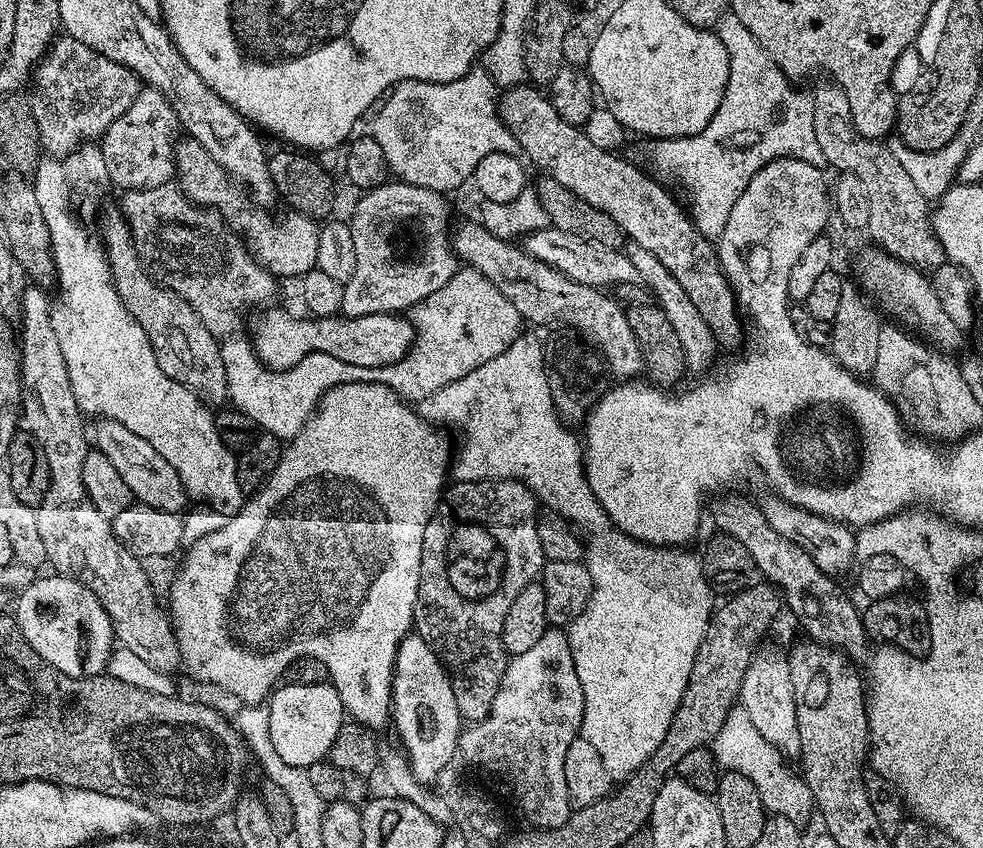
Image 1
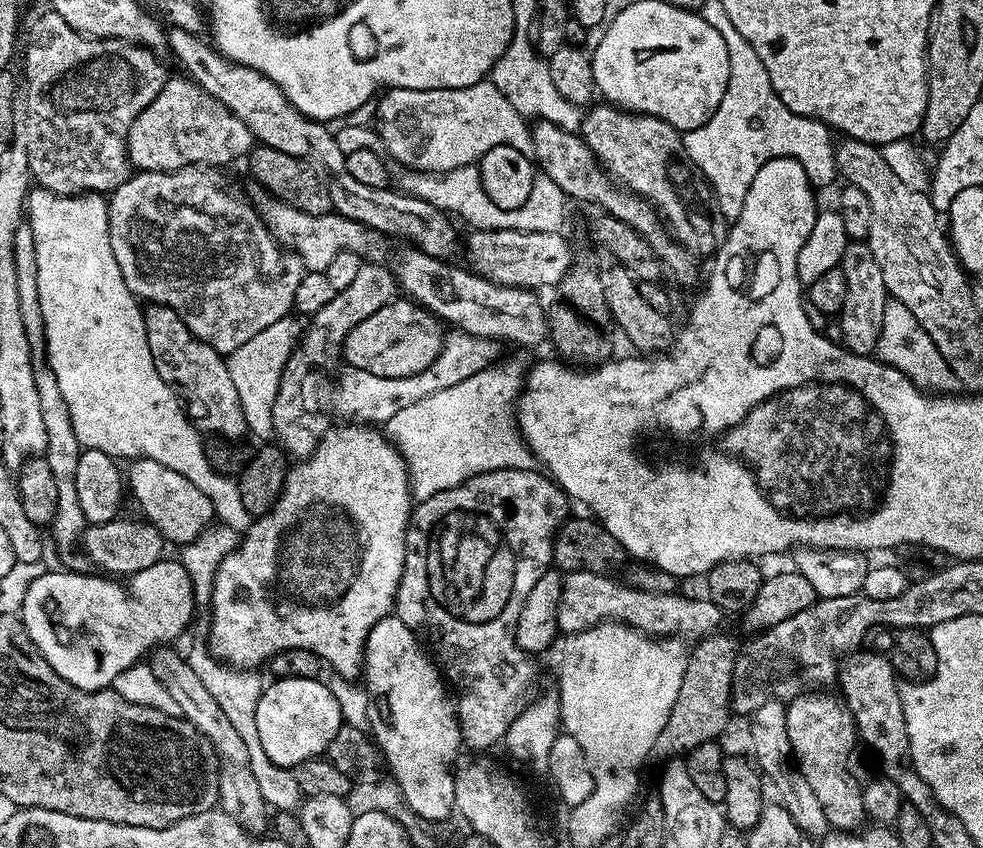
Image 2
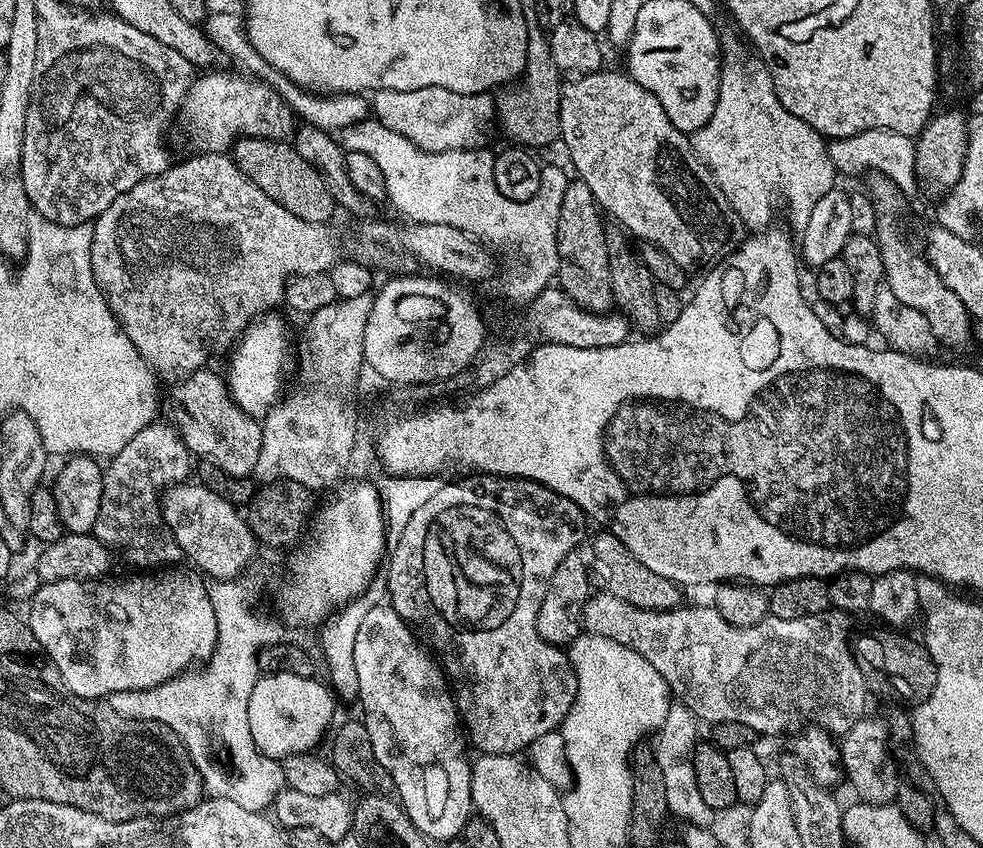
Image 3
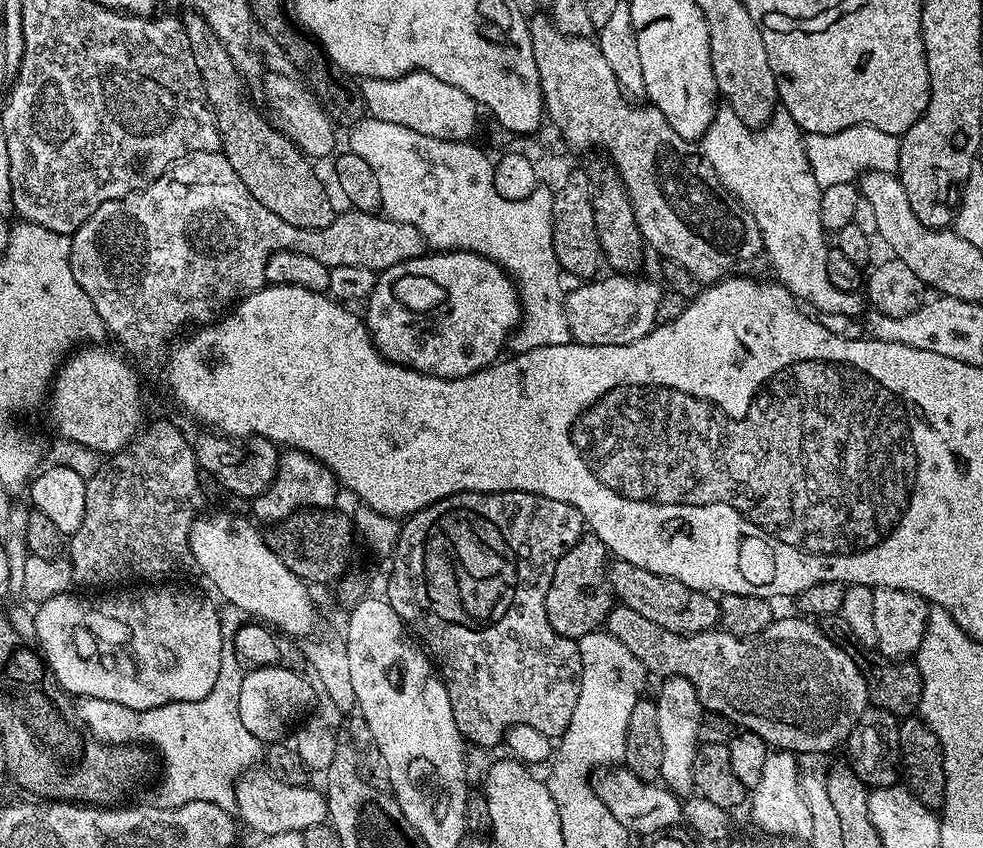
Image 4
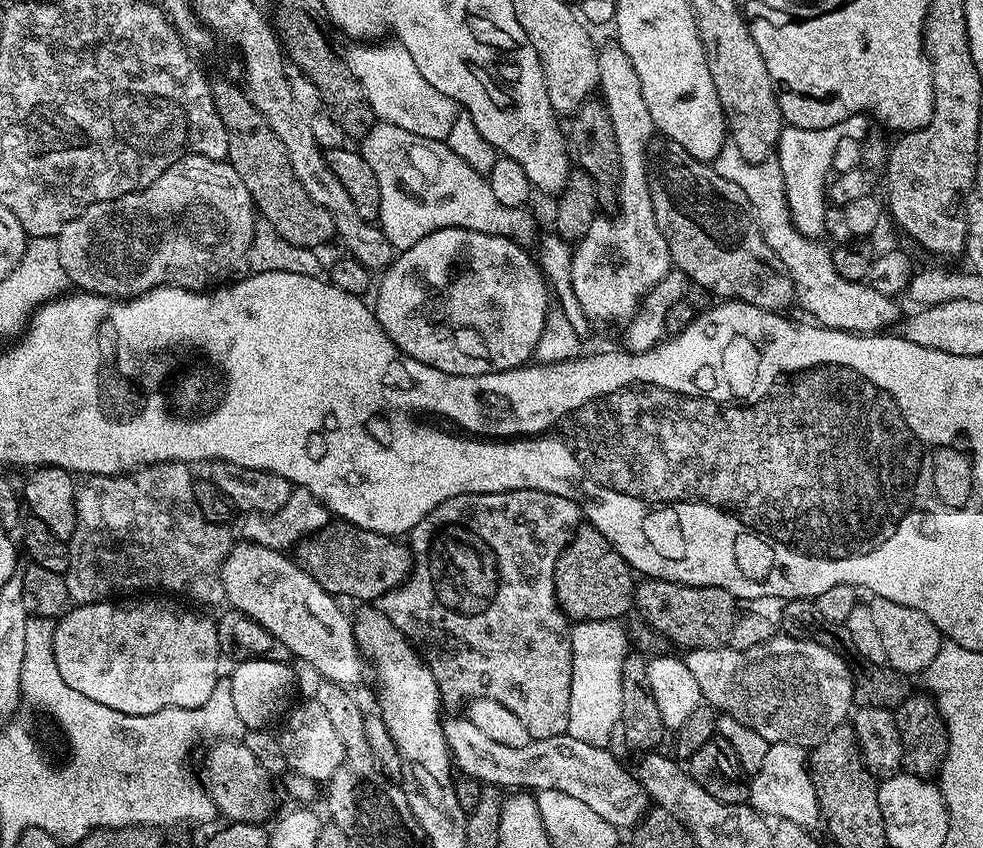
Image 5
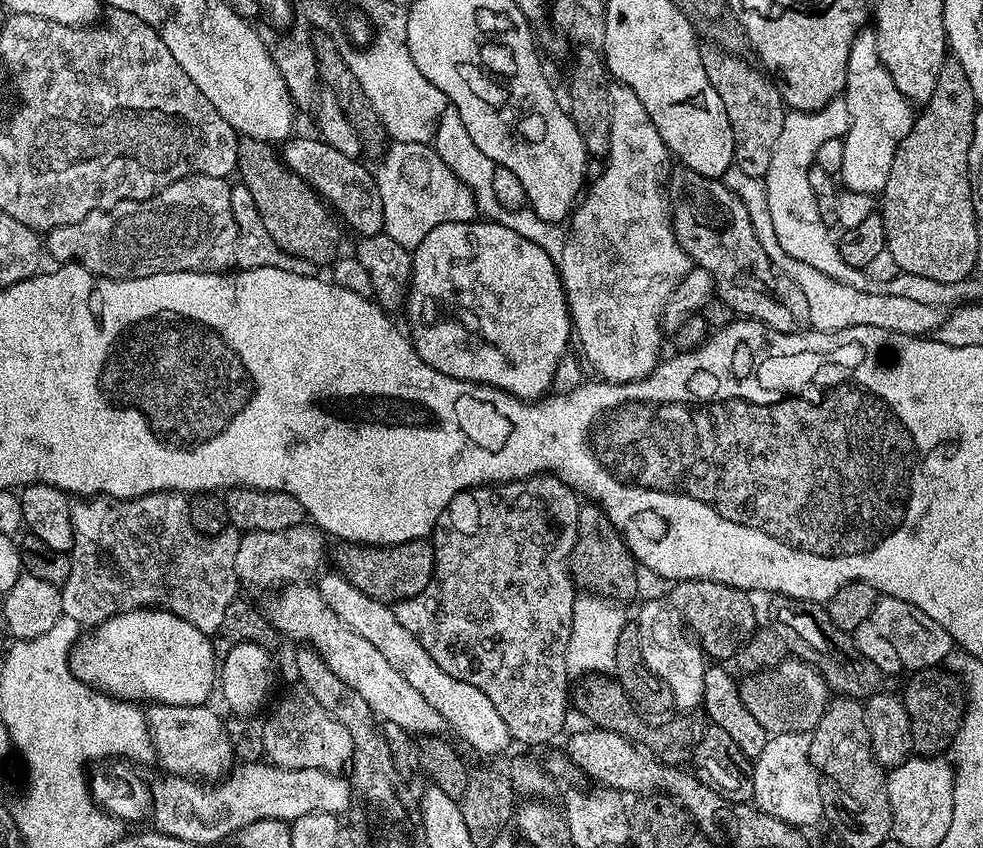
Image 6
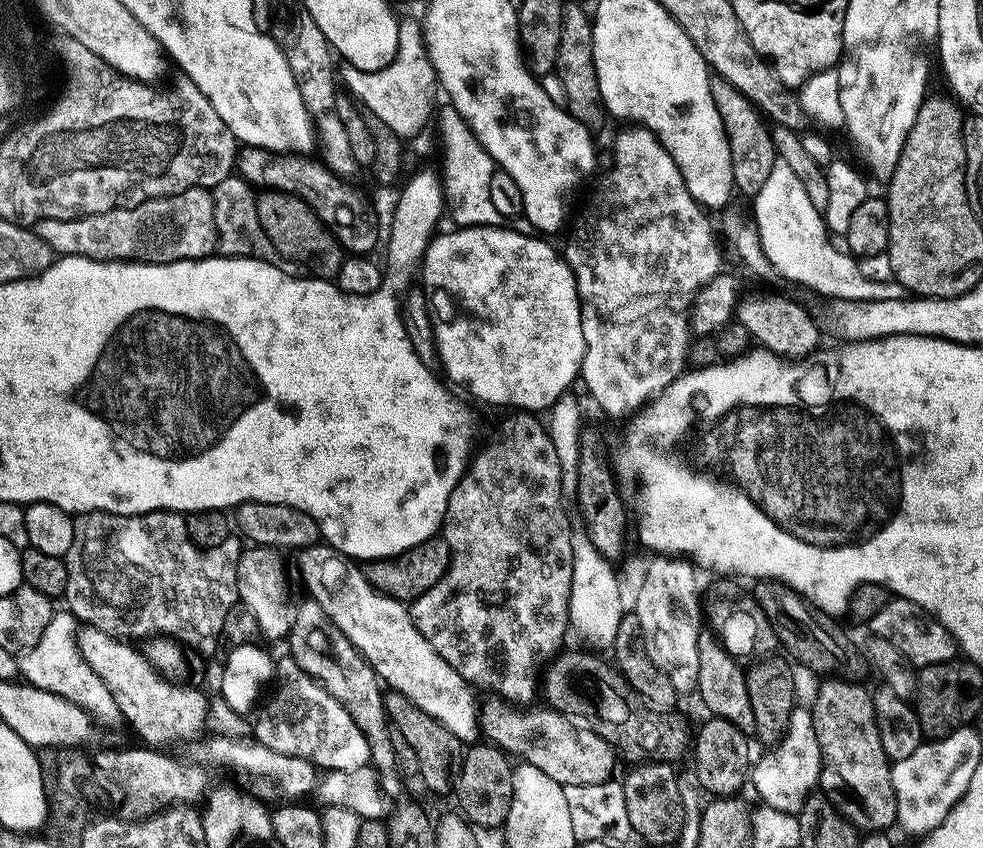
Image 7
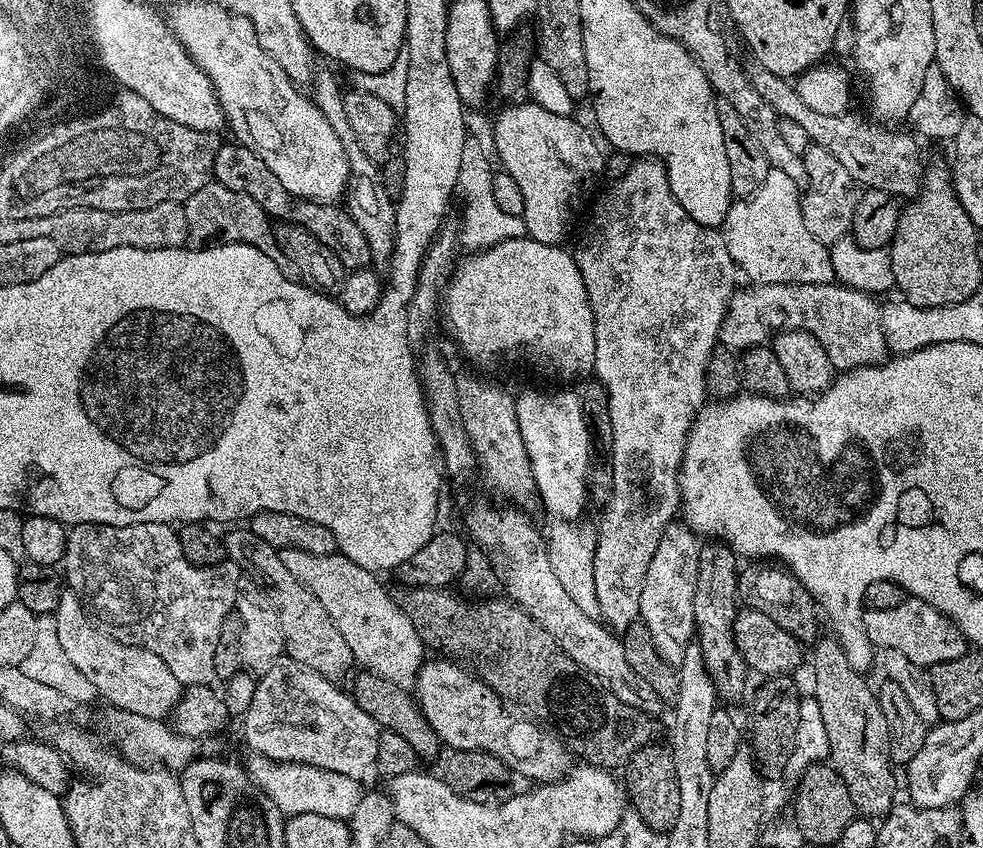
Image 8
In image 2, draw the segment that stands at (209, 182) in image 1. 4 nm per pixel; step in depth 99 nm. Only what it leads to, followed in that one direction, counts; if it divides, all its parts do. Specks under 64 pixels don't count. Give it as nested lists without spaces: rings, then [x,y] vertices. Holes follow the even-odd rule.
[[[252,182],[249,185],[248,193],[246,193],[247,199],[270,230],[272,237],[279,242],[281,248],[296,253],[307,271],[326,272],[330,262],[333,262],[334,258],[343,251],[356,254],[368,262],[378,262],[388,250],[387,237],[374,231],[373,228],[362,226],[345,216],[339,216],[334,211],[317,216],[306,214],[282,202],[277,196],[271,196],[259,184]]]

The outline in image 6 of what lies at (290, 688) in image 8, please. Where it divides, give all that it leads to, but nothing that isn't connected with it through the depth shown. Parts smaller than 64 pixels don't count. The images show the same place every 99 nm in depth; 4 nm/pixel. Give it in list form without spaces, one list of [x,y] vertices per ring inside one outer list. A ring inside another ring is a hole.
[[[299,691],[282,697],[268,721],[262,724],[265,757],[284,768],[321,768],[335,773],[347,769],[352,762],[350,730],[334,719],[314,694]]]

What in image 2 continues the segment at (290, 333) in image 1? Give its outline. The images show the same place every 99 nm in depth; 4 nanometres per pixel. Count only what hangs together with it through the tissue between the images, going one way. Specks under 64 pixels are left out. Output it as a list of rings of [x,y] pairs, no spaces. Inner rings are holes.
[[[397,298],[350,330],[344,339],[342,360],[347,367],[356,368],[361,374],[404,380],[434,363],[436,355],[444,348],[445,335],[445,325],[427,308],[411,299]]]

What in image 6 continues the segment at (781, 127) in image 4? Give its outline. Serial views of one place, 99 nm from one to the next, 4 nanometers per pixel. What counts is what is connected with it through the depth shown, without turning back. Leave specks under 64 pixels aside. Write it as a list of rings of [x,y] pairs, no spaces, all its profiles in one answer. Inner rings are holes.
[[[730,167],[722,178],[724,184],[746,206],[750,216],[754,234],[760,239],[760,245],[777,268],[781,268],[802,290],[806,302],[810,306],[810,325],[817,332],[837,332],[850,326],[878,326],[882,330],[890,330],[907,336],[923,336],[935,333],[936,328],[944,321],[945,313],[940,308],[925,306],[923,302],[913,302],[907,298],[897,298],[895,294],[878,294],[854,290],[854,286],[846,286],[830,274],[822,274],[822,270],[814,270],[814,266],[806,266],[806,262],[798,262],[798,258],[790,258],[782,246],[778,246],[778,238],[774,234],[774,222],[770,222],[770,206],[768,192],[764,189],[761,177],[742,174],[742,170]]]

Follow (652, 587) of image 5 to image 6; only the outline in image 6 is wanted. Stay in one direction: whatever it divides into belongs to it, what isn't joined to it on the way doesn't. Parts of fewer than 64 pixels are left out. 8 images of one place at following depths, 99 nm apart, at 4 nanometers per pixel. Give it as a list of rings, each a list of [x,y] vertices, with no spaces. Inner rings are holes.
[[[677,580],[671,585],[670,603],[684,621],[697,644],[704,649],[705,657],[716,662],[728,662],[752,637],[758,627],[756,608],[743,588],[726,586],[713,580]]]

